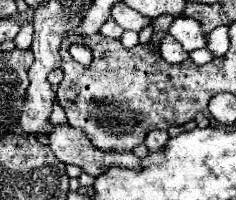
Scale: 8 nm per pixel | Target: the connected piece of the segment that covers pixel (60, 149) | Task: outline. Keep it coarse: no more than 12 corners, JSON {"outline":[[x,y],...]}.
{"outline":[[70,124],[48,136],[64,164],[90,176],[112,166],[136,168],[132,152],[104,152]]}

